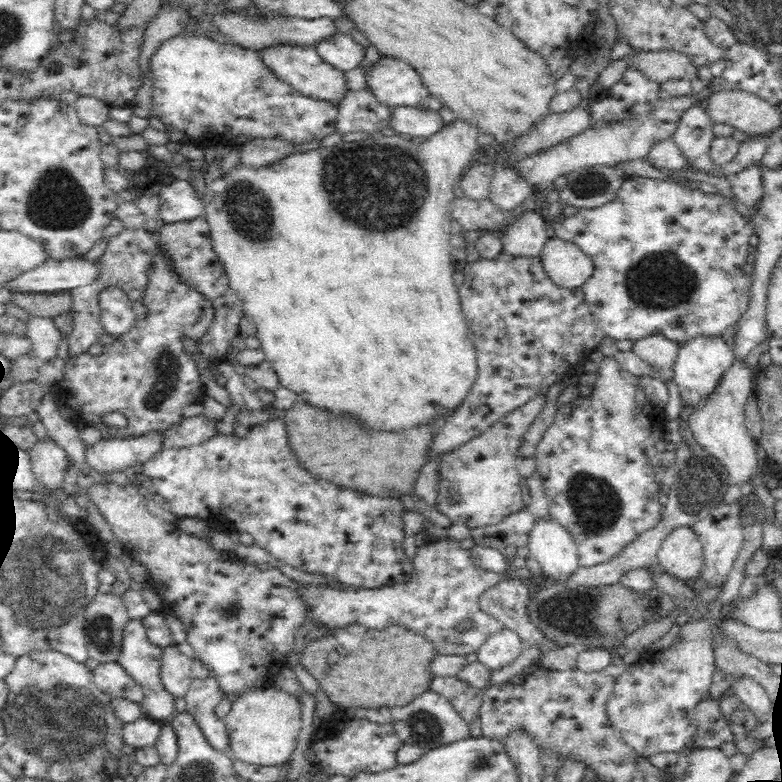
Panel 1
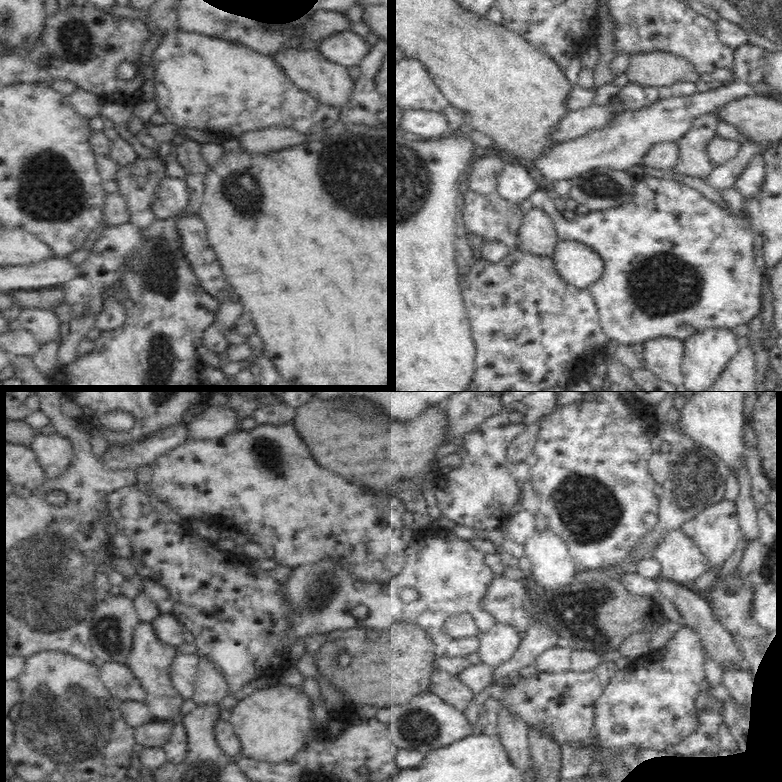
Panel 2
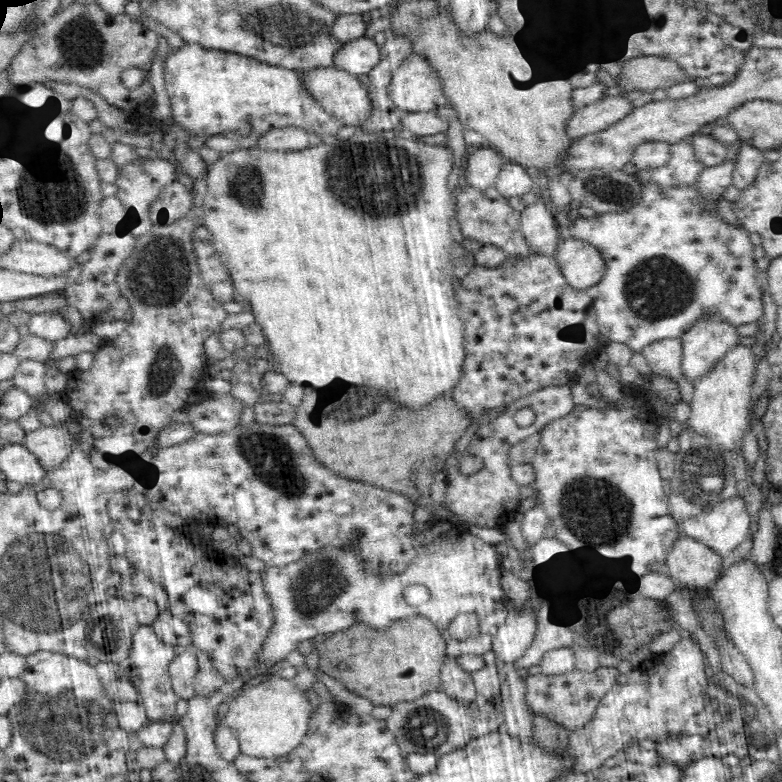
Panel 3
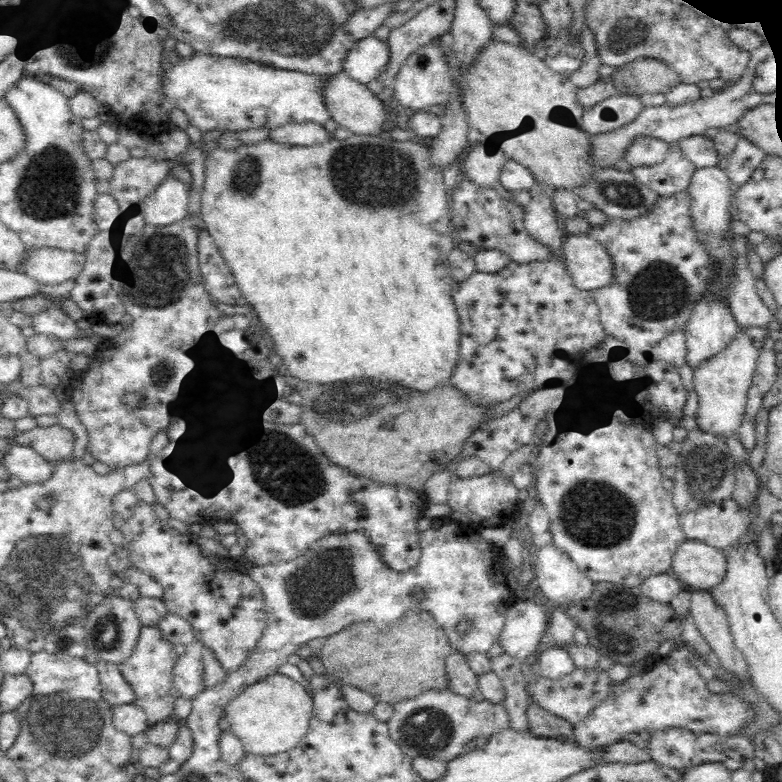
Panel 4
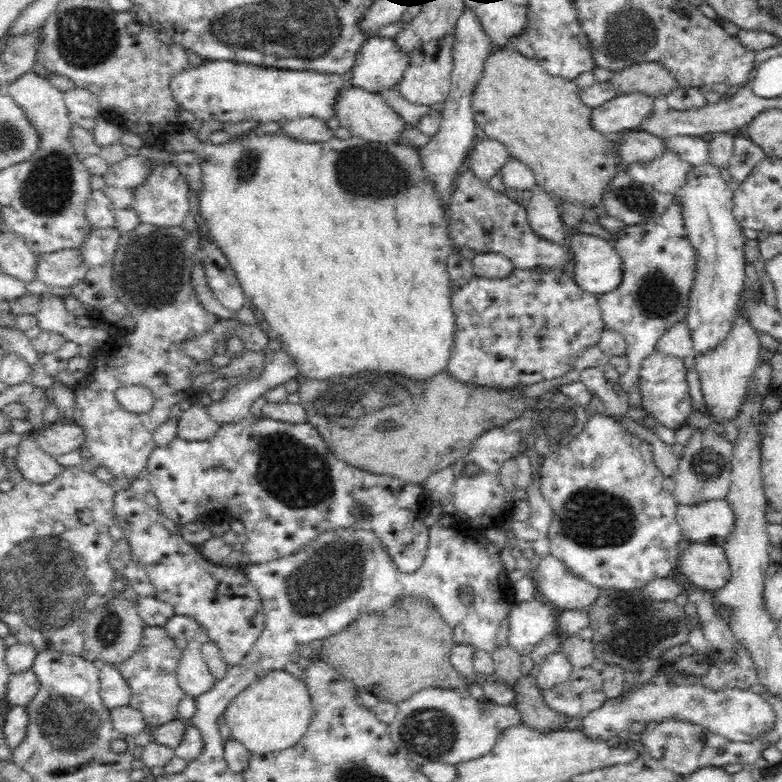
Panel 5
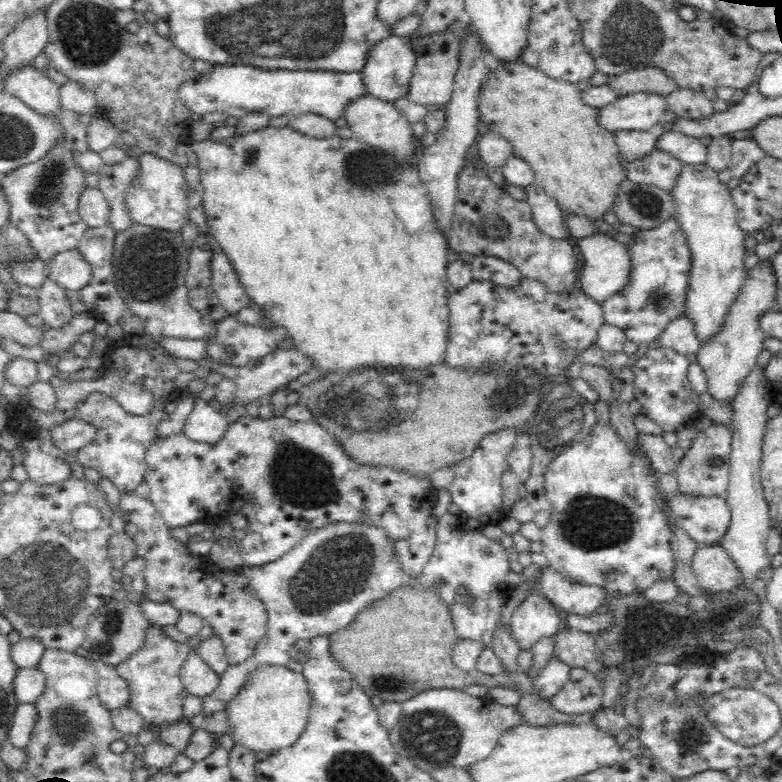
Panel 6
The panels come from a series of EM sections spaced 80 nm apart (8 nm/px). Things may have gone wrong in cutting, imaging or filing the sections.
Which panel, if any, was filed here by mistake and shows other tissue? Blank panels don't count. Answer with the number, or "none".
none

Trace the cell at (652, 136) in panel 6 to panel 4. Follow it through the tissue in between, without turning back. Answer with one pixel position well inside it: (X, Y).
(643, 151)

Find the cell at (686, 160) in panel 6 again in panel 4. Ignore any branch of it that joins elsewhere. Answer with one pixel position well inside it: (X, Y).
(699, 150)

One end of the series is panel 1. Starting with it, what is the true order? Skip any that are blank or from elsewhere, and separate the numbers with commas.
1, 2, 3, 4, 5, 6

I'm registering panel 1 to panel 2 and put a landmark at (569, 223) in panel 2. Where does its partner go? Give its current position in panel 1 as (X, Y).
(565, 223)

